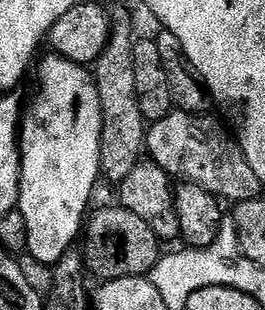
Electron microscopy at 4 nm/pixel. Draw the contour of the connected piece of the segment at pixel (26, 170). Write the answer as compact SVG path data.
M47 55L47 58L45 58L43 62L41 61L42 60L38 62L38 65L40 64L39 94L36 95L35 102L31 105L31 110L29 110L28 113L26 110L21 117L21 132L19 135L19 203L17 211L25 219L25 227L27 228L27 253L33 259L37 259L37 263L41 263L48 267L55 267L68 256L66 253L70 251L71 244L75 241L75 236L77 236L76 241L80 236L81 230L85 225L85 218L89 213L87 204L90 203L91 196L95 193L95 184L97 184L98 181L101 181L99 160L101 159L101 131L103 130L103 116L101 115L101 95L95 86L95 78L86 68L84 68L84 66L73 63L72 61L58 55Z

